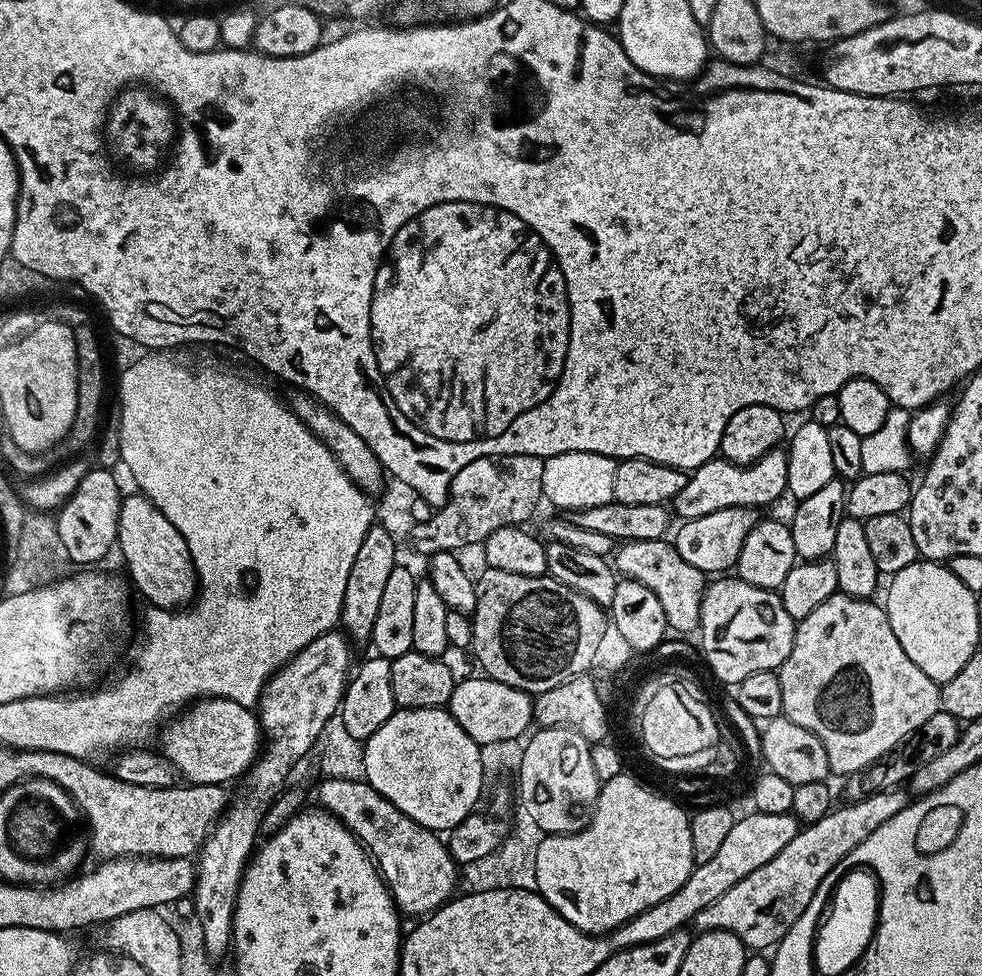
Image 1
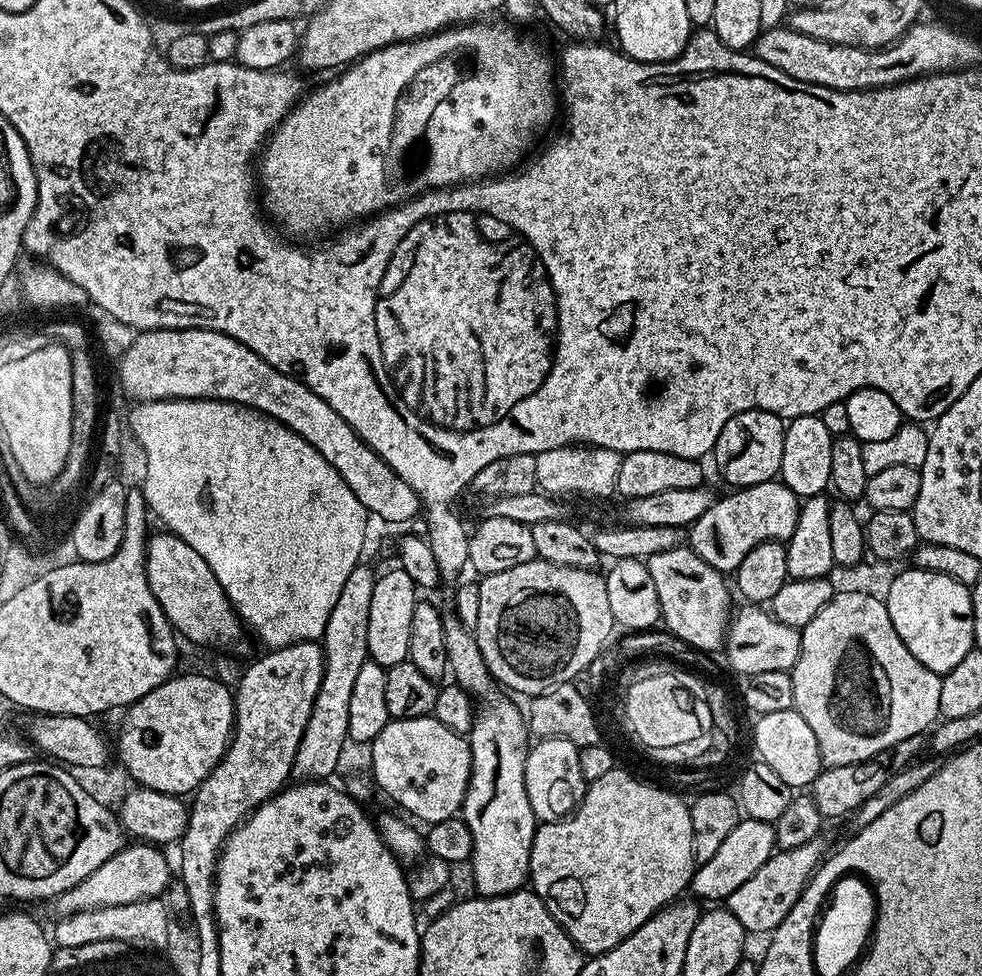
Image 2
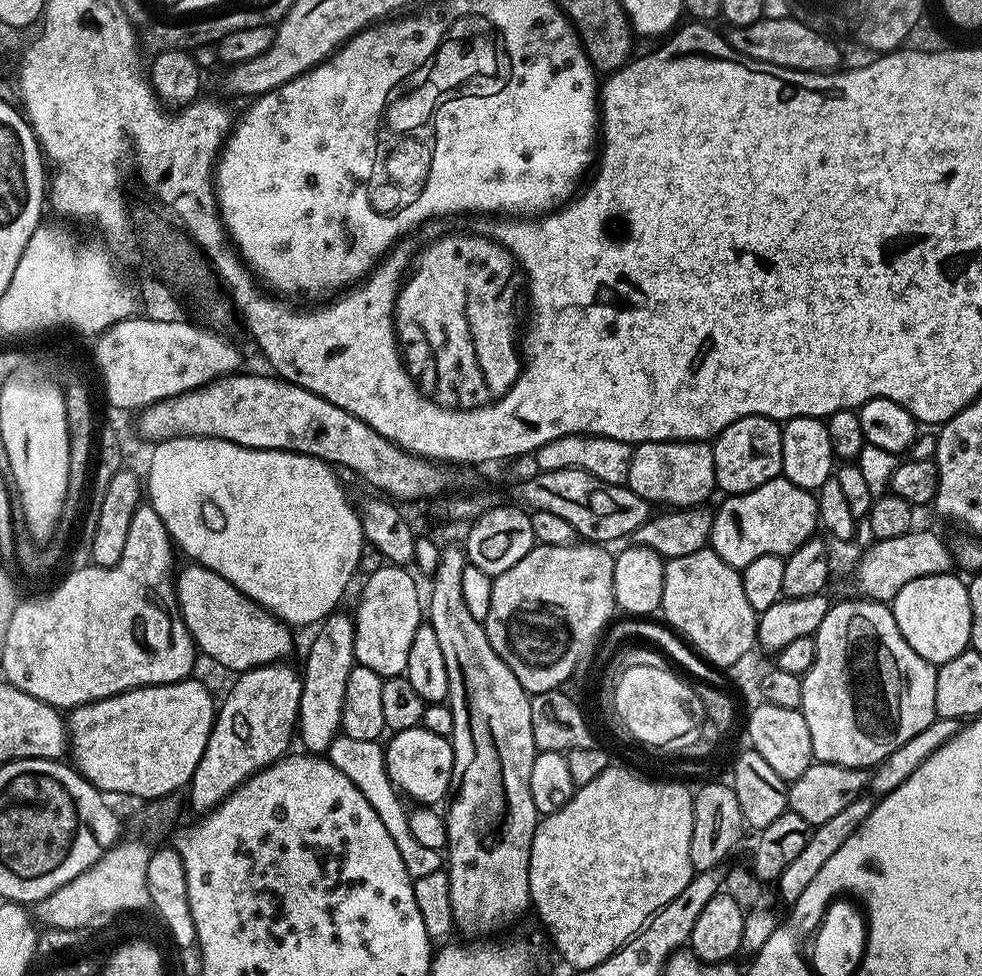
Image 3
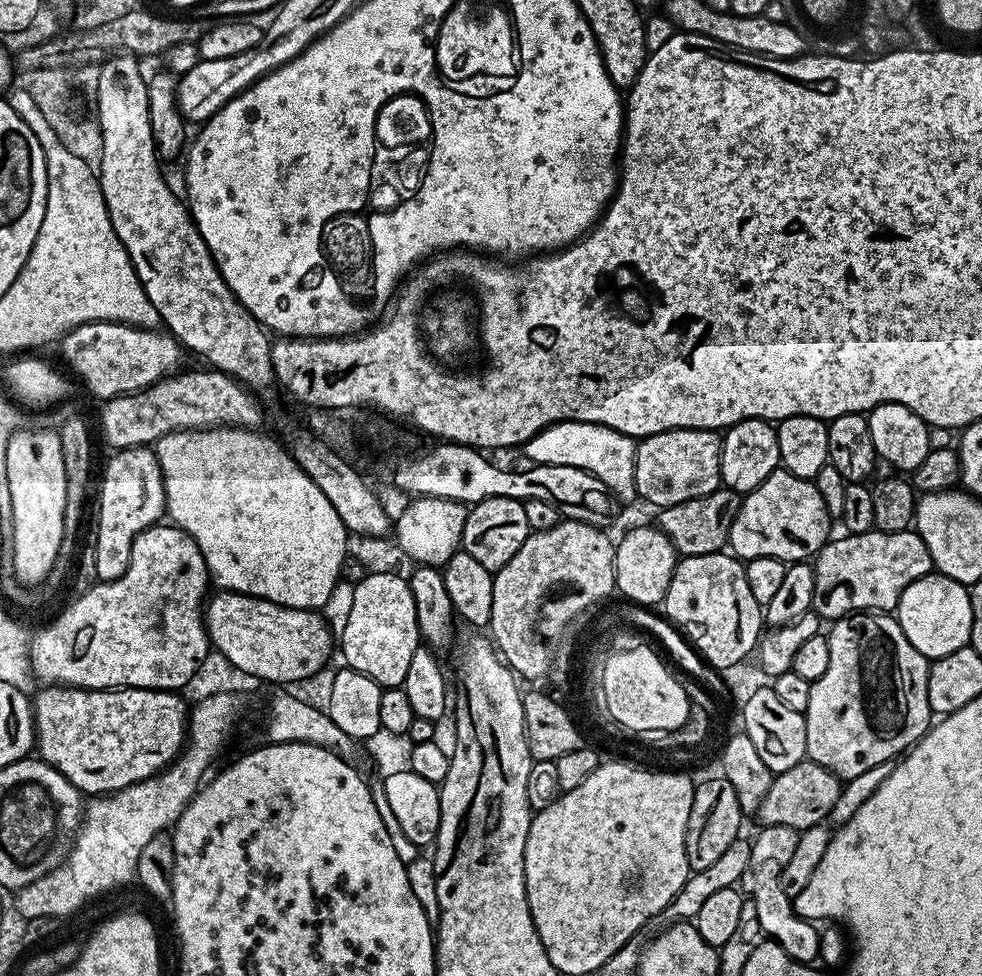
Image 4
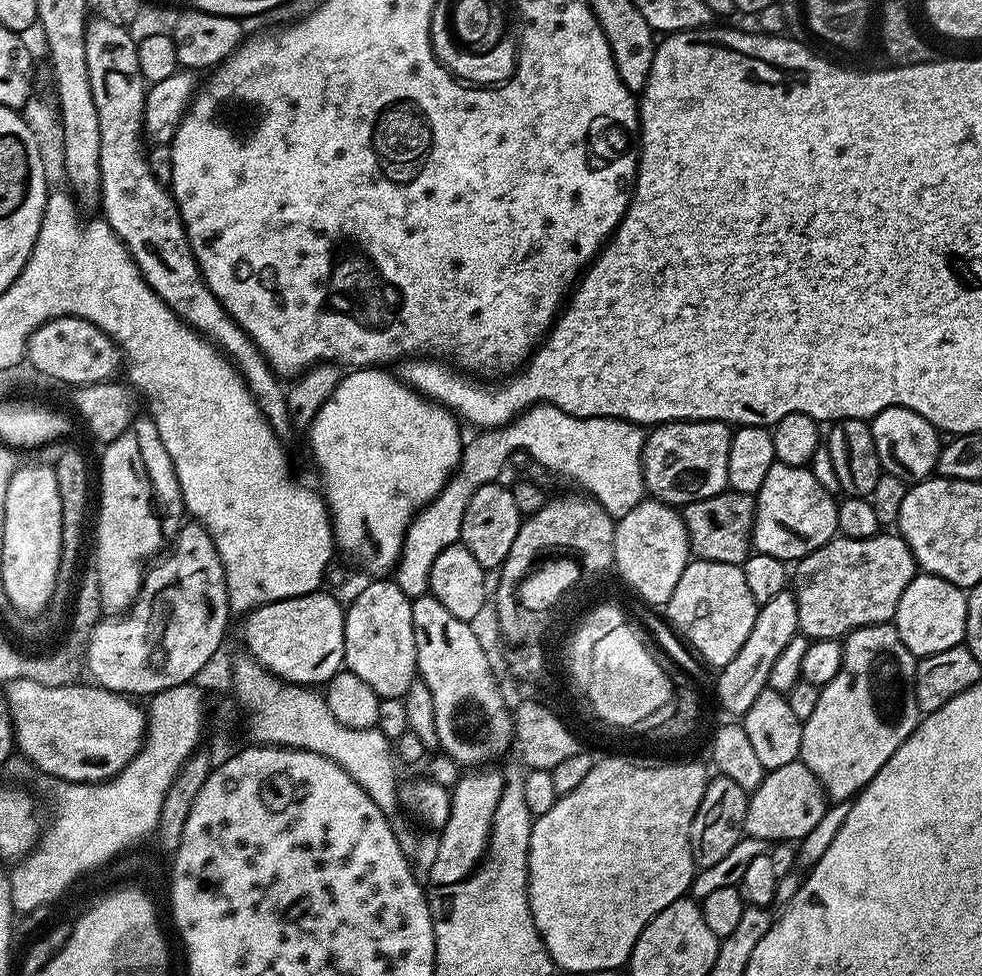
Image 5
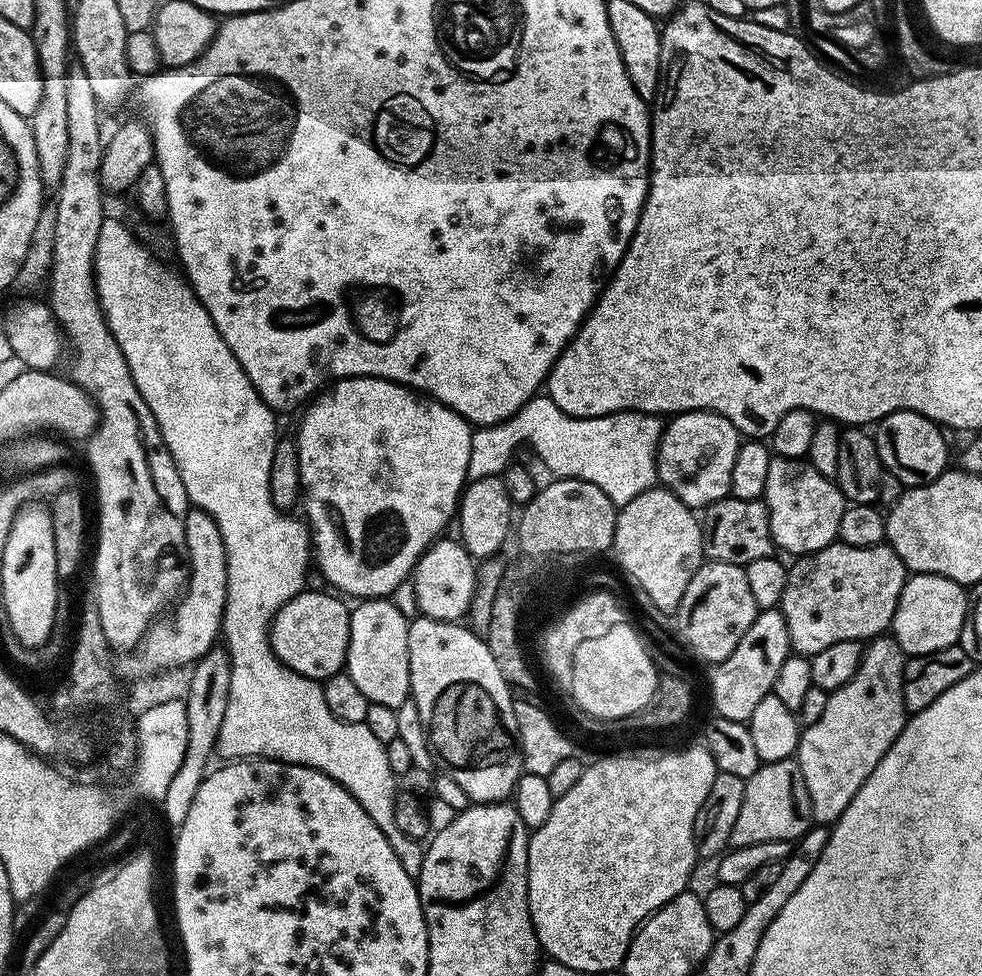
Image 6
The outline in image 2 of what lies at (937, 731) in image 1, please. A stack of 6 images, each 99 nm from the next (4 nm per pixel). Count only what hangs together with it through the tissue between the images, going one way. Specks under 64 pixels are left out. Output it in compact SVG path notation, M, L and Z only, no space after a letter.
M923 735L902 738L894 746L866 758L862 762L854 762L846 766L824 766L821 767L818 778L810 785L810 795L812 800L818 806L818 810L826 818L832 816L851 817L864 805L866 798L872 797L879 788L894 774L898 774L903 768L908 767L921 755L919 753L926 748L926 740Z

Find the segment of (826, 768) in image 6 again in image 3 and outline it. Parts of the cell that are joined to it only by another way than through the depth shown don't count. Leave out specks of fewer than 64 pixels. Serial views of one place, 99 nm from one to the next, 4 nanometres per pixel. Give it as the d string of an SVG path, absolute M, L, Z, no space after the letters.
M867 598L855 599L840 600L837 604L835 601L829 607L826 618L822 618L822 624L818 626L814 637L812 664L805 670L802 677L802 702L799 709L800 713L806 718L806 727L810 729L810 746L812 747L813 757L819 763L868 770L887 758L891 752L898 750L898 746L902 746L902 742L914 738L914 734L918 734L918 730L926 730L926 726L930 726L930 722L936 719L936 707L934 706L936 668L926 658L922 658L916 653L910 646L910 642L906 642L906 638L902 638L902 630L898 630L898 622L894 622L894 614L887 603Z

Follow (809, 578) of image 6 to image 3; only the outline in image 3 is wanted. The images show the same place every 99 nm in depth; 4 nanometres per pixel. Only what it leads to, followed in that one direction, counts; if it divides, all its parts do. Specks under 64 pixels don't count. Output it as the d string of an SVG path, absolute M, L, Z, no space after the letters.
M913 530L900 538L876 540L860 556L856 564L856 588L861 597L881 602L890 602L914 578L943 576L954 568L954 557L949 541L943 540L936 532Z

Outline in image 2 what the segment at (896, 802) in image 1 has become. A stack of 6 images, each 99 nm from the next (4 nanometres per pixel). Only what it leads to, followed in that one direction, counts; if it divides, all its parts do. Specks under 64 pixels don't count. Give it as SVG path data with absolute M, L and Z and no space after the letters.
M817 838L806 842L802 846L794 846L794 850L779 850L773 852L771 858L750 878L750 882L742 882L734 894L730 894L726 901L726 907L742 922L745 933L764 932L771 933L790 914L790 910L800 901L800 895L804 892L804 887L811 880L816 869L820 867L825 859L823 839Z

